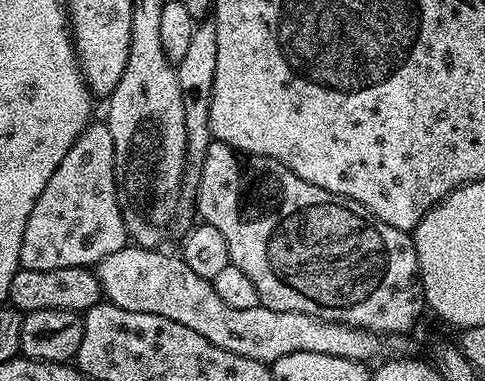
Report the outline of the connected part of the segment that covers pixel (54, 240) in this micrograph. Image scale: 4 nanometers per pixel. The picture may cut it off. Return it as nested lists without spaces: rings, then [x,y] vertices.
[[[89,122],[54,169],[22,233],[20,265],[25,271],[86,267],[118,253],[129,242],[116,185],[114,137],[107,122]]]

